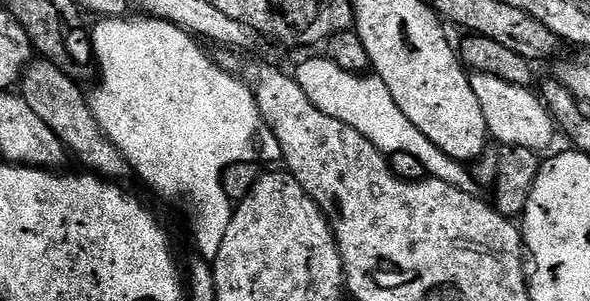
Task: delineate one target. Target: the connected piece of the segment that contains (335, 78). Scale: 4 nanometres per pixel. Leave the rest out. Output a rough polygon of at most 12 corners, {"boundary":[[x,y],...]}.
{"boundary":[[326,57],[293,74],[321,113],[430,178],[480,194],[468,168],[405,117],[374,74]]}

